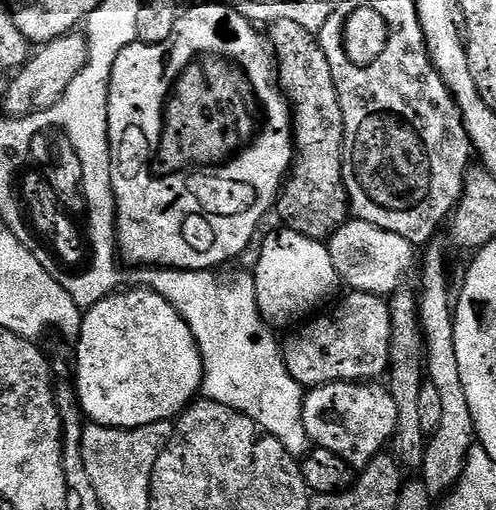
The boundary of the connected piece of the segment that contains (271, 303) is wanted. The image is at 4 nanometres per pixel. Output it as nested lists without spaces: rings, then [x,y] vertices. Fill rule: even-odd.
[[[281,227],[278,233],[271,234],[262,243],[261,254],[257,257],[257,269],[254,268],[252,274],[261,320],[277,331],[285,328],[288,330],[316,314],[322,308],[320,305],[339,286],[328,244],[307,235],[299,235],[299,231],[288,227]]]

